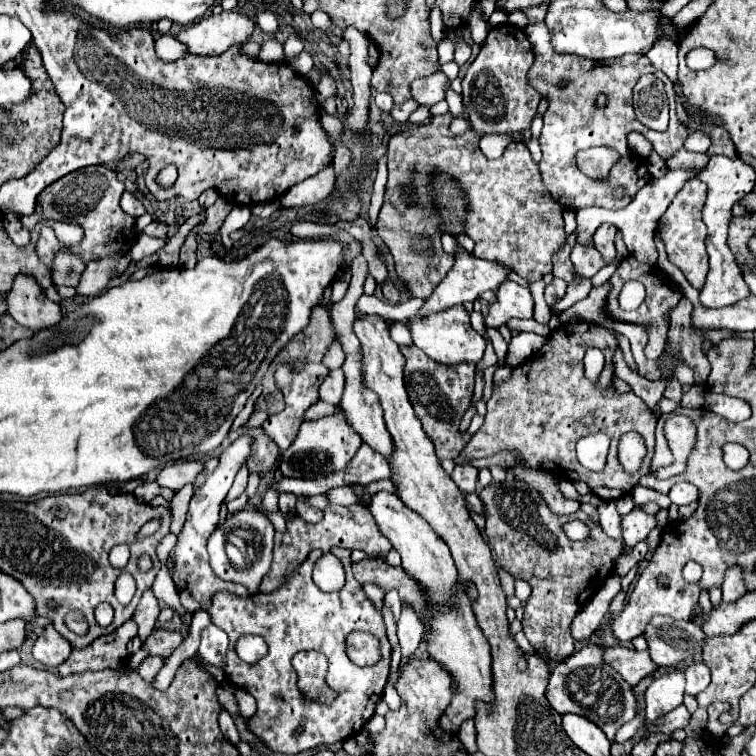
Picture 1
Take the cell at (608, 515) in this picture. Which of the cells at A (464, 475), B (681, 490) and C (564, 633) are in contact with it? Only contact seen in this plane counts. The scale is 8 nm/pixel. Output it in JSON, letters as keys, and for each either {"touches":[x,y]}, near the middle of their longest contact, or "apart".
{"A":"apart","B":"apart","C":{"touches":[607,534]}}

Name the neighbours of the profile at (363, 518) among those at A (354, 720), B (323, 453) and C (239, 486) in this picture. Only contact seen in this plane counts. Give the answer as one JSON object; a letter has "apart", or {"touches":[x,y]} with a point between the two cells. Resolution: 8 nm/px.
{"A":{"touches":[291,572]},"B":"apart","C":"apart"}

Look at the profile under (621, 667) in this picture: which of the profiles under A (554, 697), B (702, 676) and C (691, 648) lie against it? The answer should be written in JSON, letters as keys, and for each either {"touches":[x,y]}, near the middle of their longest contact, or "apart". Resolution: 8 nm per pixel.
{"A":{"touches":[614,669]},"B":"apart","C":{"touches":[651,658]}}

